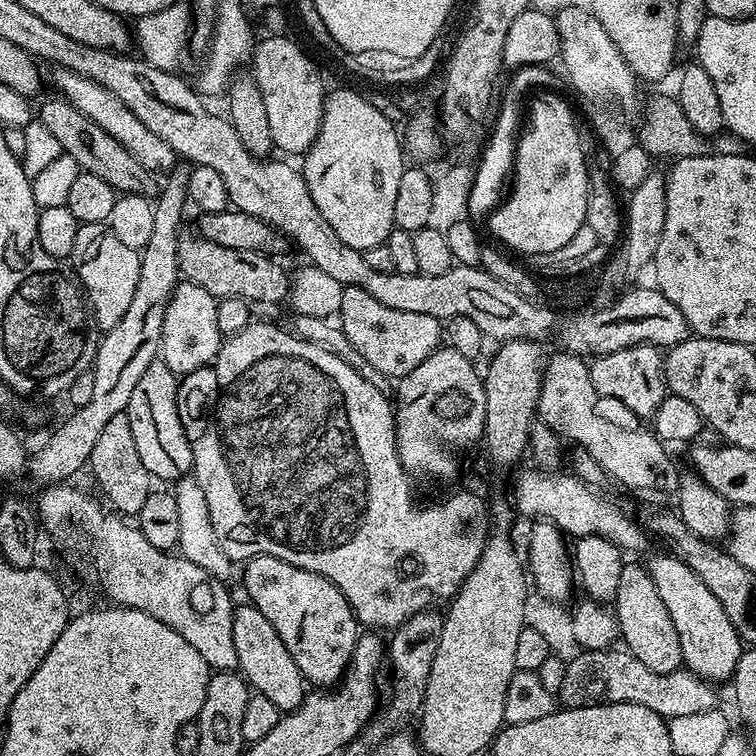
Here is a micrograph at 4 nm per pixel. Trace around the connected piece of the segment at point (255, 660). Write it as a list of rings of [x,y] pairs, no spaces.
[[[244,602],[242,606],[237,605],[233,609],[232,618],[234,648],[238,653],[237,667],[241,675],[257,693],[270,699],[274,706],[278,706],[281,713],[292,712],[304,700],[306,681],[282,638],[278,637],[277,630],[250,602]]]

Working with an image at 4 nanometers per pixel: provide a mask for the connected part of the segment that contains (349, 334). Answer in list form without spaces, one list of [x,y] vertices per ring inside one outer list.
[[[362,288],[343,289],[338,323],[343,328],[346,338],[374,370],[382,370],[389,378],[399,378],[410,374],[414,366],[426,362],[430,354],[434,354],[442,344],[442,321],[430,318],[430,314],[410,314],[407,310],[390,310],[390,306],[382,306],[378,298],[370,298],[370,294]]]

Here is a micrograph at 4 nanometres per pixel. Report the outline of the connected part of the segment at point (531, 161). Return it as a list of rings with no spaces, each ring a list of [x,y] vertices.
[[[558,94],[537,95],[540,97],[529,108],[527,105],[526,127],[518,136],[510,191],[486,220],[489,230],[505,244],[503,245],[505,249],[513,248],[508,249],[513,253],[524,252],[525,257],[562,250],[562,246],[566,246],[566,242],[570,242],[570,238],[574,238],[574,234],[578,234],[578,230],[585,227],[584,219],[590,195],[588,186],[590,164],[582,146],[579,145],[579,134],[575,128],[577,117],[572,114],[571,106],[562,97],[554,95]]]

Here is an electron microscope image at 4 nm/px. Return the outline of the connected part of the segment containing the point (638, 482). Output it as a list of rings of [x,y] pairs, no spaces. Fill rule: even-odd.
[[[560,350],[557,353],[557,356],[549,355],[544,365],[544,381],[536,407],[539,423],[558,437],[573,440],[573,445],[584,448],[586,454],[602,466],[609,481],[617,480],[632,492],[648,492],[658,487],[664,480],[660,473],[660,459],[666,448],[656,433],[648,426],[644,426],[641,432],[635,432],[603,416],[600,413],[602,400],[596,394],[588,364],[571,352]]]

